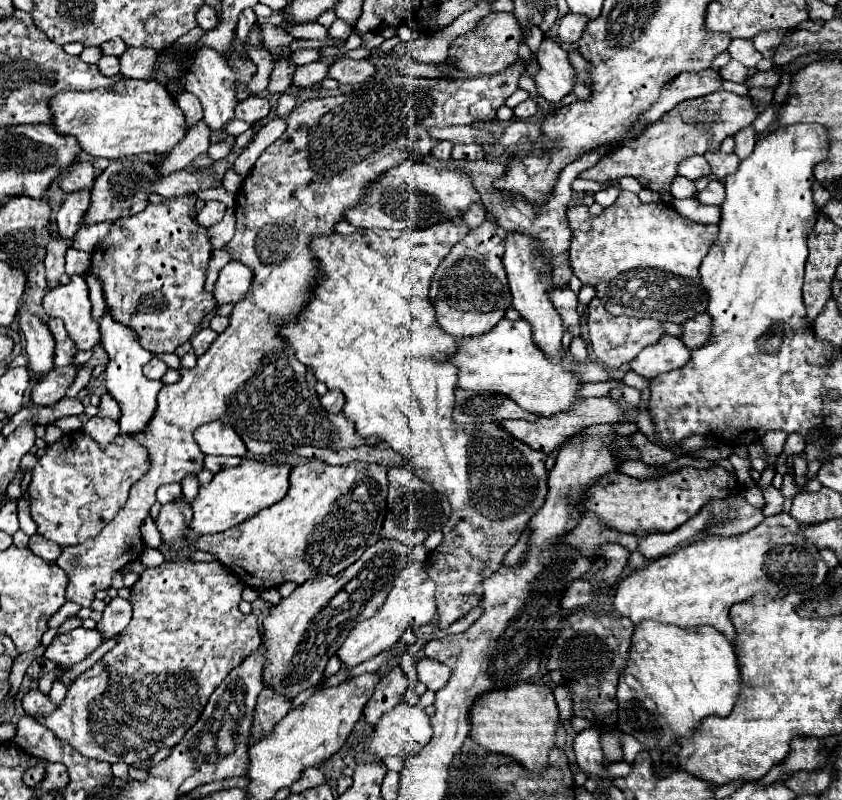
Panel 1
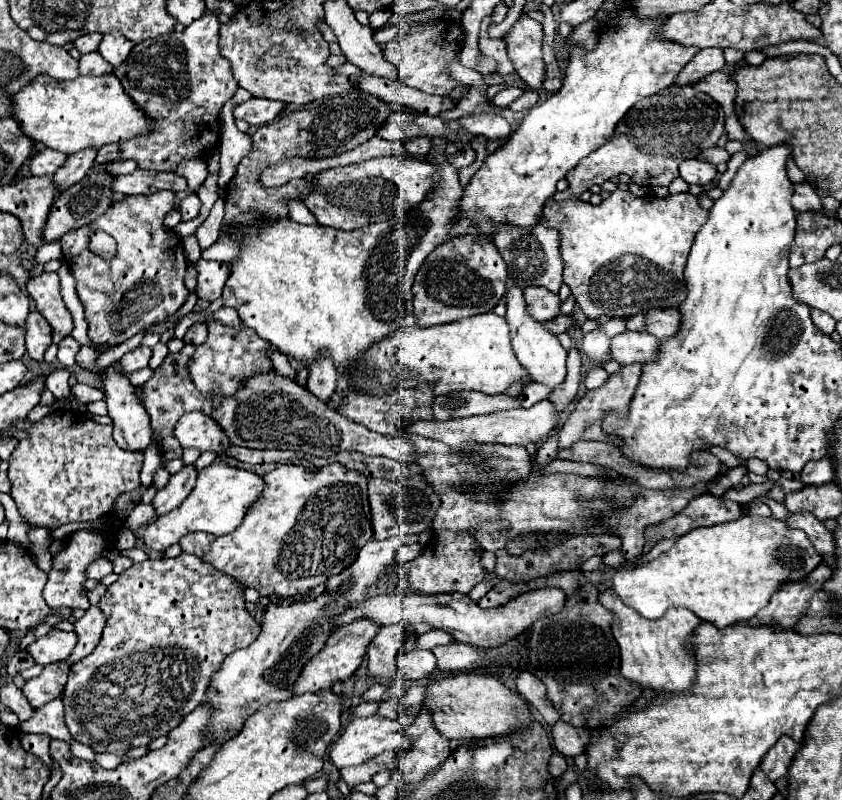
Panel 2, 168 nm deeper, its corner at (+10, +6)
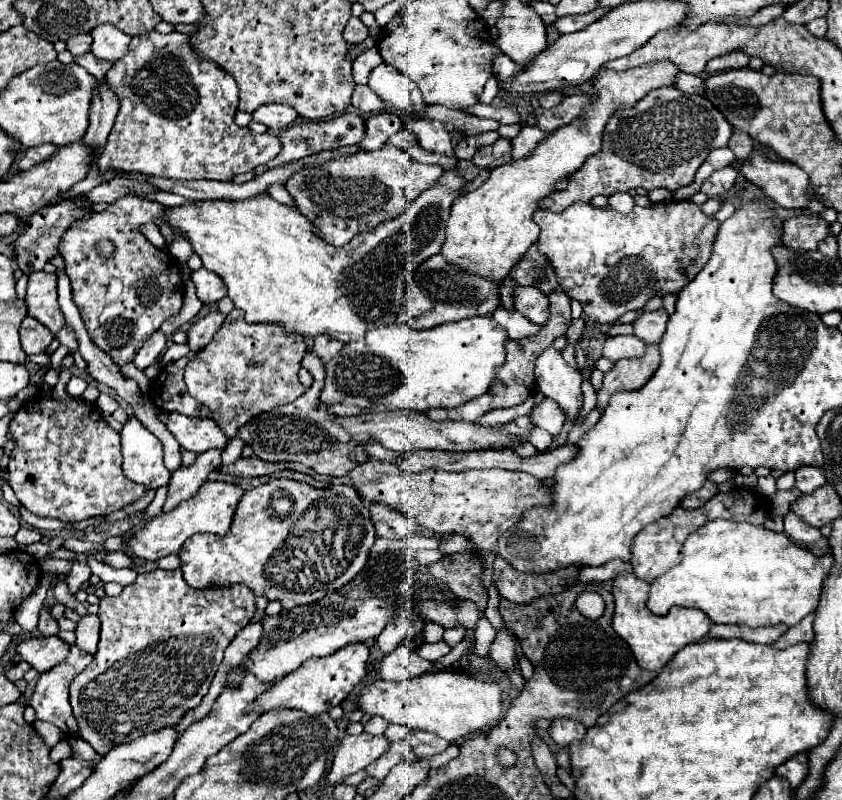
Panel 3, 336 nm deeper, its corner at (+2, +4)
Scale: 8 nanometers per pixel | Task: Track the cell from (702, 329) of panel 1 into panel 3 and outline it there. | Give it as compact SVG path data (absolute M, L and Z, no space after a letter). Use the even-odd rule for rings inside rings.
M664 308L654 310L654 312L644 312L644 314L640 314L640 318L636 318L632 322L634 334L638 338L642 338L646 344L656 344L662 338L662 334L666 332L668 318L670 316Z

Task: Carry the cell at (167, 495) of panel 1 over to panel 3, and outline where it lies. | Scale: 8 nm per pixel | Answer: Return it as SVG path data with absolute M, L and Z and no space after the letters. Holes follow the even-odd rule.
M130 416L120 432L124 474L148 488L166 486L168 468L162 464L162 442L136 418Z

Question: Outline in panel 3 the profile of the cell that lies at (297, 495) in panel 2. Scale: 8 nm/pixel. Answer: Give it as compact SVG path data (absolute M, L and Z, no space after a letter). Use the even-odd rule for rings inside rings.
M272 478L268 484L252 488L242 496L230 534L194 534L184 542L178 556L182 560L184 578L194 588L246 584L256 596L278 600L284 610L292 610L318 602L328 592L348 584L364 568L374 538L376 530L370 520L370 510L354 486L336 484L316 488L292 478Z

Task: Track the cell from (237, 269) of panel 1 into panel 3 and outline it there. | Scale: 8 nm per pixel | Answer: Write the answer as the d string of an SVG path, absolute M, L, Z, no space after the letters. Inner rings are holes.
M206 268L192 272L192 280L196 284L196 294L204 304L214 304L226 296L226 286L222 278Z

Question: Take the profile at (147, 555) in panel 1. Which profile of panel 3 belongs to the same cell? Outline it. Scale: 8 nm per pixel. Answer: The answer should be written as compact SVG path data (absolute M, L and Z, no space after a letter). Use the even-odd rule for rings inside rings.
M110 552L106 558L106 564L114 566L114 568L132 568L134 560L126 552Z

